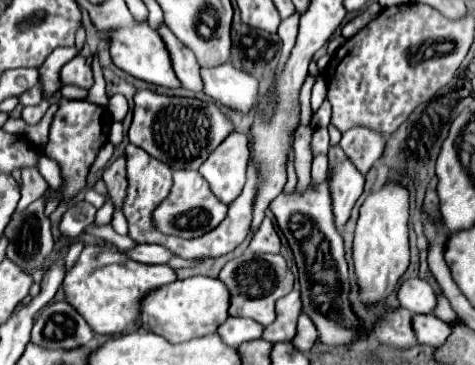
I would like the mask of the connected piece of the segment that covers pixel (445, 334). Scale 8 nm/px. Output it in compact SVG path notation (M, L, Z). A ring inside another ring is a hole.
M429 314L429 316L413 316L413 324L415 324L419 344L429 344L429 346L437 348L437 346L445 344L447 338L451 336L451 324L439 320L433 314Z

